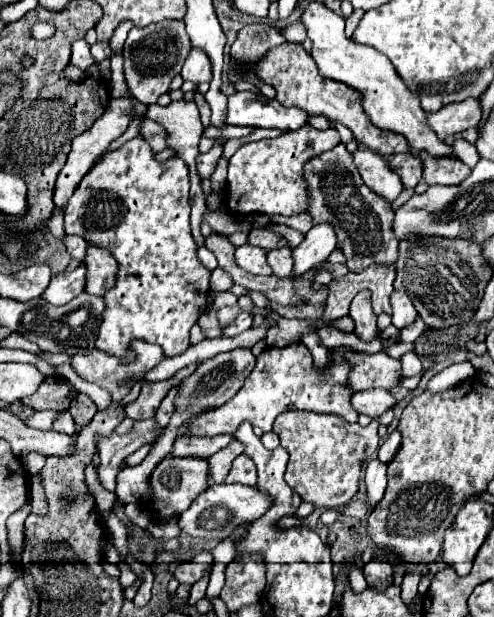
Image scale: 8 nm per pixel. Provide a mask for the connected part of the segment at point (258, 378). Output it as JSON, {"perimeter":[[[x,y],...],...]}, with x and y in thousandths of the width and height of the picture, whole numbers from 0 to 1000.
{"perimeter":[[[591,558],[579,564],[538,564],[498,613],[498,622],[466,645],[453,658],[437,658],[437,665],[413,665],[397,677],[381,681],[377,703],[405,707],[437,707],[437,703],[474,703],[478,694],[502,681],[510,690],[526,690],[534,700],[551,697],[551,687],[567,668],[579,665],[632,665],[632,668],[664,668],[684,671],[704,684],[725,681],[725,668],[709,655],[713,632],[700,626],[704,593],[664,590],[660,603],[644,603],[632,590],[632,577],[615,558]]]}

